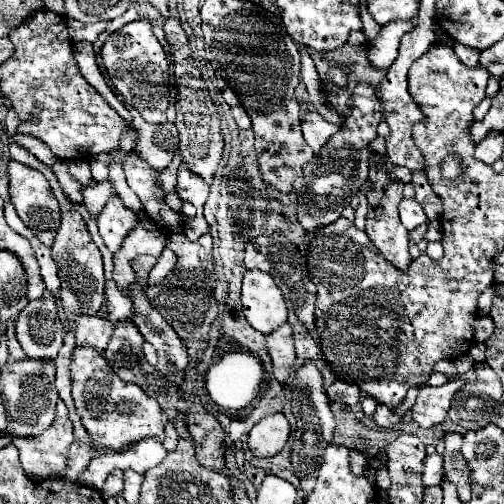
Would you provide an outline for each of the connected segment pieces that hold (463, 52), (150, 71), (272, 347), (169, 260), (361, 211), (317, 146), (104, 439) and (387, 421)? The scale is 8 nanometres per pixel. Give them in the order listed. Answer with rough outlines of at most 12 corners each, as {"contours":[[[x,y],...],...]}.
{"contours":[[[454,43],[454,53],[468,67],[480,65],[480,51]],[[148,21],[108,35],[110,83],[146,121],[164,123],[168,59]],[[290,323],[266,337],[280,385],[296,361]],[[166,247],[149,273],[148,285],[162,282],[178,263]],[[358,191],[359,205],[354,224],[364,230],[368,212],[368,200]],[[310,111],[302,117],[306,143],[318,153],[340,131]],[[74,351],[76,411],[98,447],[122,451],[164,433],[138,385]],[[378,405],[374,423],[382,429],[396,425],[398,413],[392,415],[390,409]]]}

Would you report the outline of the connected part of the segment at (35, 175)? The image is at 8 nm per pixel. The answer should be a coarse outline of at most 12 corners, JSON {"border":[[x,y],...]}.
{"border":[[8,163],[18,217],[46,247],[60,227],[58,201],[40,171]]}

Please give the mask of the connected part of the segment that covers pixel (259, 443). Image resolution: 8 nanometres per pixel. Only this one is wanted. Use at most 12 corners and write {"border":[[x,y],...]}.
{"border":[[284,413],[260,419],[248,437],[256,457],[280,453],[290,437]]}

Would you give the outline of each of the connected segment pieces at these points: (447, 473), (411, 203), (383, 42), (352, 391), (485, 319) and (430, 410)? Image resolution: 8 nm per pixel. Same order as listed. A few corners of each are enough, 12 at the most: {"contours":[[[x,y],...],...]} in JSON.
{"contours":[[[446,435],[444,477],[470,499],[470,473],[460,453],[462,435]],[[416,199],[400,201],[400,221],[408,231],[426,223]],[[390,21],[370,41],[368,61],[388,69],[412,21]],[[342,381],[326,389],[332,401],[348,407],[358,405],[360,393],[356,387]],[[488,315],[474,321],[476,341],[496,335],[496,325]],[[478,367],[440,387],[420,387],[412,407],[422,429],[442,423],[462,385],[476,381]]]}

